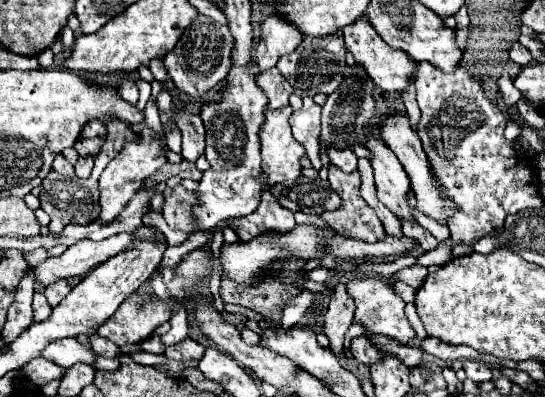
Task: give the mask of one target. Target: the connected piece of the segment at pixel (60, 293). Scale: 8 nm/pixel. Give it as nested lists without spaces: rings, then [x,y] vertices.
[[[60,279],[60,281],[54,281],[50,287],[46,287],[46,289],[44,289],[44,295],[46,295],[48,303],[50,303],[52,307],[56,307],[56,305],[70,293],[70,289],[72,289],[72,285],[70,285],[66,279]]]

